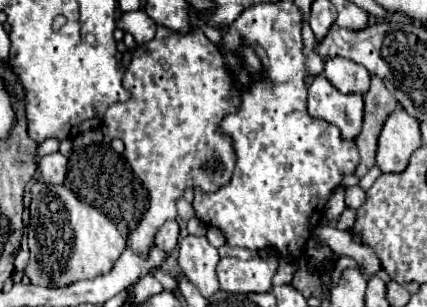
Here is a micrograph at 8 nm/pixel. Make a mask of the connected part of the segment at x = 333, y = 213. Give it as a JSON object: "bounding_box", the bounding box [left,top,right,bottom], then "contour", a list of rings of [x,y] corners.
{"bounding_box":[325,187,345,221],"contour":[[[337,187],[328,200],[328,205],[325,207],[325,216],[330,221],[337,221],[341,213],[345,209],[345,190],[343,187]]]}

